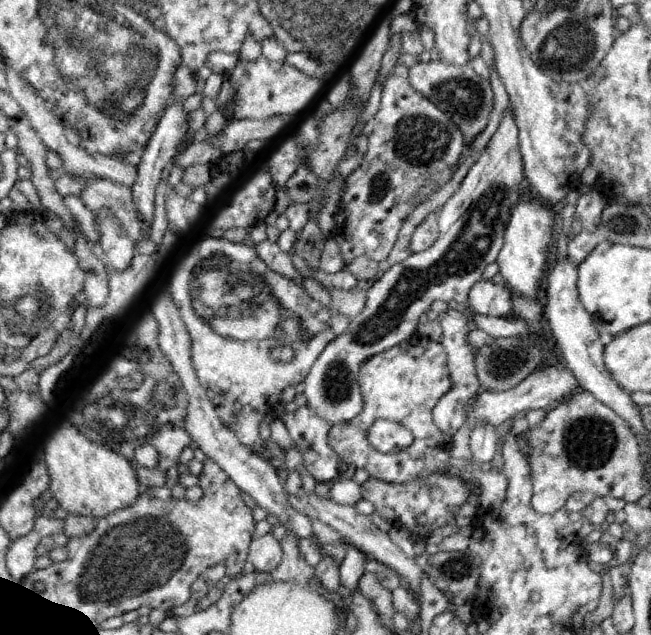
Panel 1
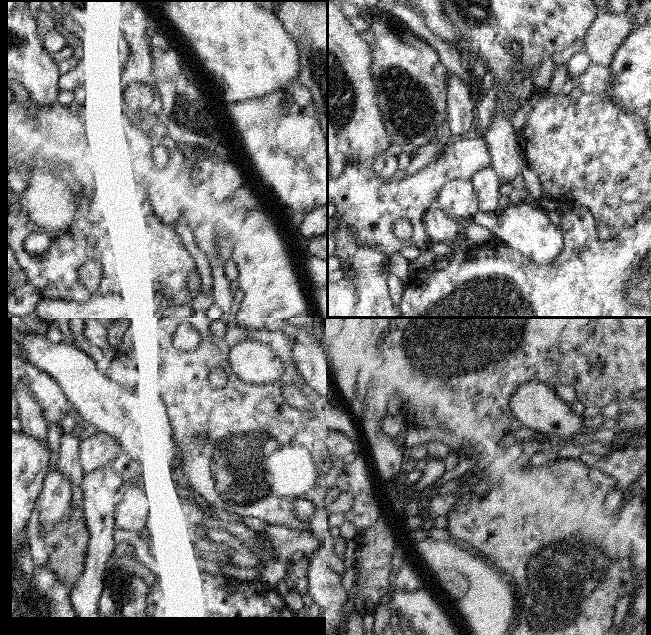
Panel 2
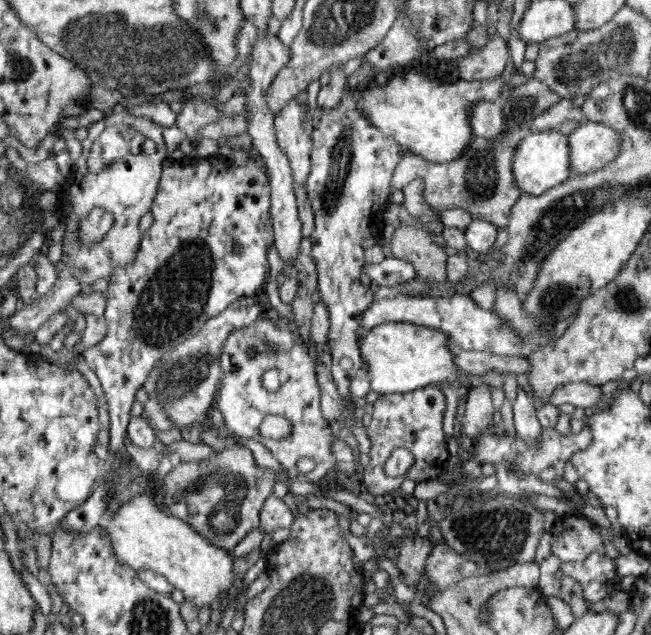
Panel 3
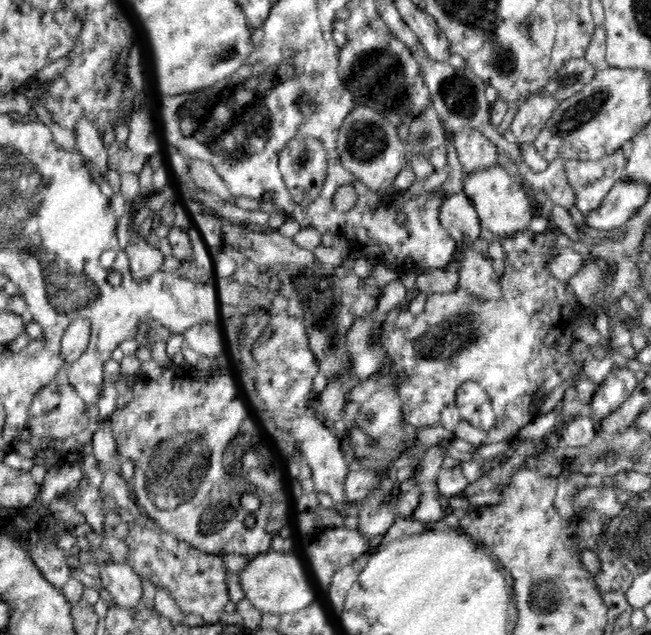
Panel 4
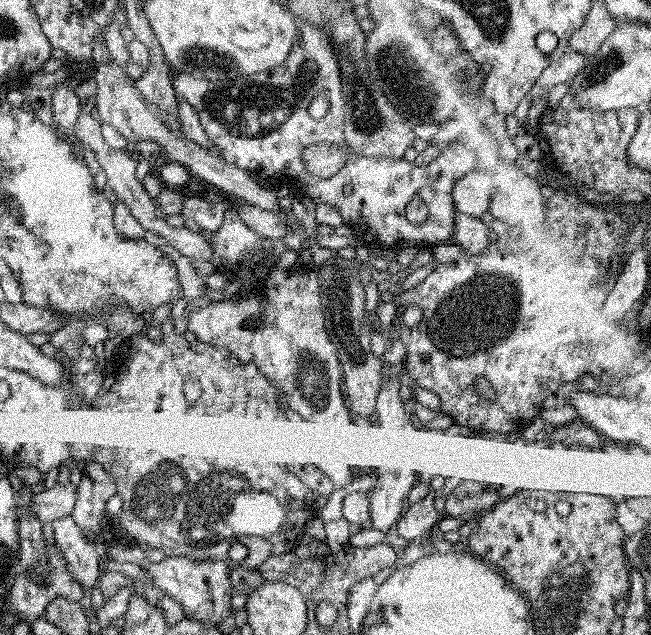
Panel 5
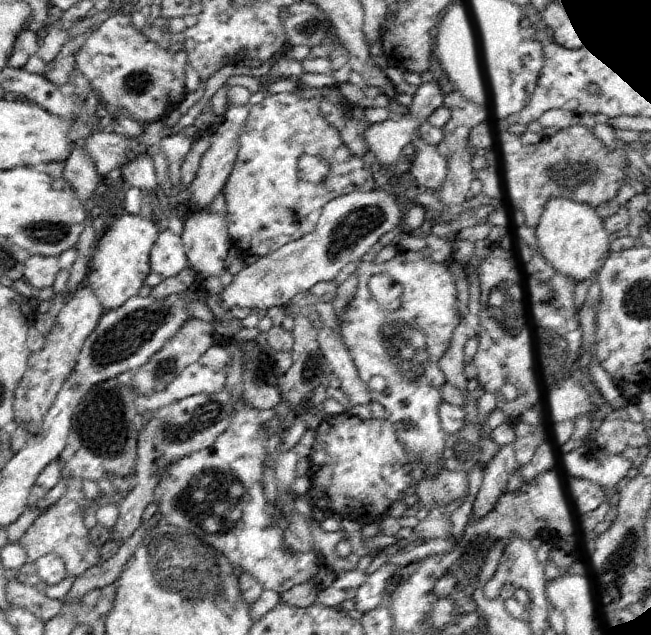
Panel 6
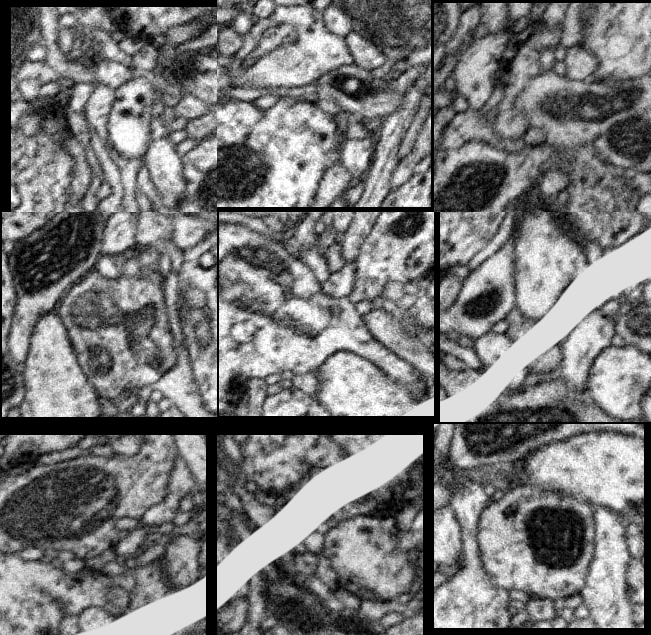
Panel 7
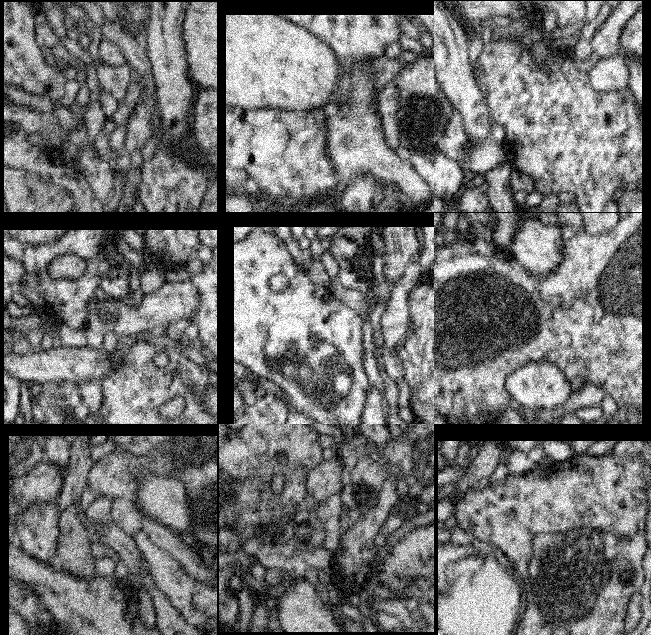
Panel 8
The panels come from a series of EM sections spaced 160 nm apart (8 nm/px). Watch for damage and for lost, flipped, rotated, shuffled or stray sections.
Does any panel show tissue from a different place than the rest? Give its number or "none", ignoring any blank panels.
none

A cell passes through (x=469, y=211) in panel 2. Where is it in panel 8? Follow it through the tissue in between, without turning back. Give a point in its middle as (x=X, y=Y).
(x=446, y=177)

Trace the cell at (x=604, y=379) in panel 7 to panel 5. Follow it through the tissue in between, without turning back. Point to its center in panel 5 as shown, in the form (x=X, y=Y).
(x=638, y=61)

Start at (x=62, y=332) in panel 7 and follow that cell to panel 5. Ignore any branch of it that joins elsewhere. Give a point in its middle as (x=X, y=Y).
(x=279, y=612)

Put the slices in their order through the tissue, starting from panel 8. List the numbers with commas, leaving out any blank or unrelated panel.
8, 2, 5, 4, 6, 1, 7, 3

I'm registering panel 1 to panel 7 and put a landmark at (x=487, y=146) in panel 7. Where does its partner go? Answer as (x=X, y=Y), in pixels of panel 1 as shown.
(x=427, y=103)

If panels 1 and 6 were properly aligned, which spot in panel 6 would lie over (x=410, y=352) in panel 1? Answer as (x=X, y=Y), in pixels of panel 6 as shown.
(x=260, y=234)

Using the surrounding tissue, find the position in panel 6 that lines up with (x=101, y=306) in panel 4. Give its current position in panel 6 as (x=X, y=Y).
(x=477, y=512)

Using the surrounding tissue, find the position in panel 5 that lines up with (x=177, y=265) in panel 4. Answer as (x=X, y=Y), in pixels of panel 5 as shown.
(x=170, y=253)

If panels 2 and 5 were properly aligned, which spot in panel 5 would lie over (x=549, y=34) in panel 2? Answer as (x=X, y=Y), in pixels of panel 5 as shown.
(x=549, y=13)

